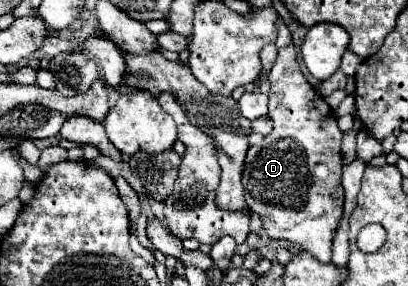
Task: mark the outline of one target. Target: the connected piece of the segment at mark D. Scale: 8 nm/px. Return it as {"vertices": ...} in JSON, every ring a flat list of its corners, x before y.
{"vertices":[[294,47,278,49,270,81,268,117,274,129,260,145,248,149,246,173,242,177,246,203,250,211,262,215,264,229,272,239,288,239,320,263,332,263,332,243,342,221,340,143,344,133,336,125,328,103,300,71]]}

